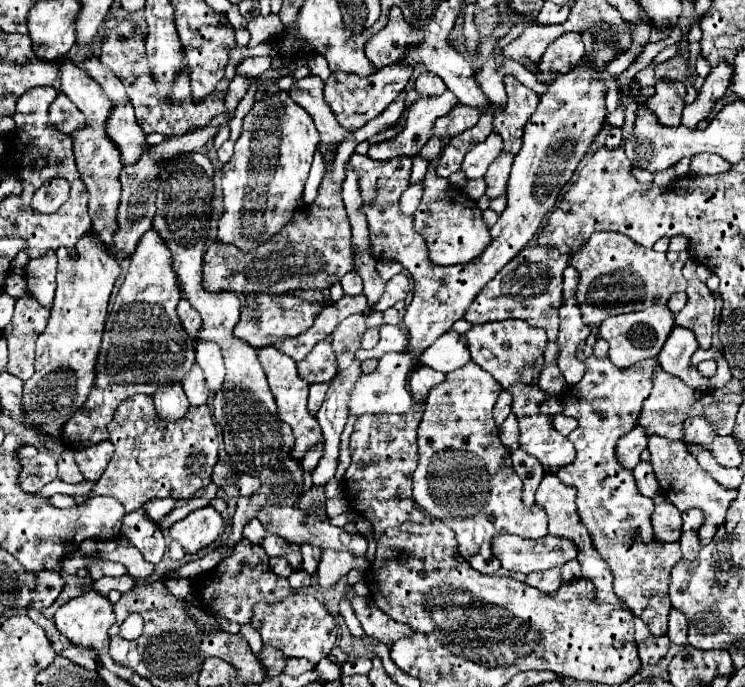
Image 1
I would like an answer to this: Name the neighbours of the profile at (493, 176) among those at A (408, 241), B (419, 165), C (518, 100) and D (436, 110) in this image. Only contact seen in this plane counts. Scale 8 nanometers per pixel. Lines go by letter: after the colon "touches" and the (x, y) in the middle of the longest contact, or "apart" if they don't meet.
A: touches (509, 173)
B: apart
C: touches (508, 151)
D: apart

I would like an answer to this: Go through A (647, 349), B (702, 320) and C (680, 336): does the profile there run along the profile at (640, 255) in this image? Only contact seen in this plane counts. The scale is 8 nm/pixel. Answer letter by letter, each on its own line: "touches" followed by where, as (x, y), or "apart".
A: touches (630, 312)
B: touches (683, 274)
C: apart

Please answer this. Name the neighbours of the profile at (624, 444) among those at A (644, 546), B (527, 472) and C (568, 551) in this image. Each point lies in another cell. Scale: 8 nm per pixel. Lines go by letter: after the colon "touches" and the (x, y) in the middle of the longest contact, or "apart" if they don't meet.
A: touches (615, 450)
B: apart
C: apart

